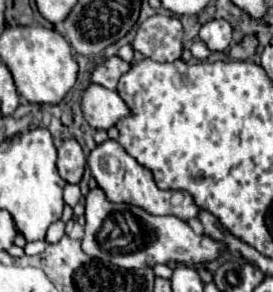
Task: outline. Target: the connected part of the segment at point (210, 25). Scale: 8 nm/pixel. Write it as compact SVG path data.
M210 20L200 28L200 40L210 52L224 52L232 42L232 28L226 20Z

